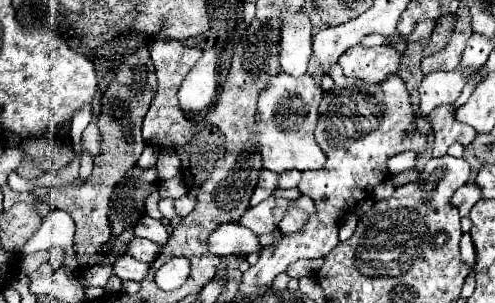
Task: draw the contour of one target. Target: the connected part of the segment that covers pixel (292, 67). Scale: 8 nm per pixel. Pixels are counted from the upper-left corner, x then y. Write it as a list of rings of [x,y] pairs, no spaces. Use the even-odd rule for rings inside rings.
[[[307,18],[307,26],[285,26],[283,30],[283,44],[279,44],[279,62],[283,72],[295,78],[307,72],[312,55],[311,28],[310,18]]]

